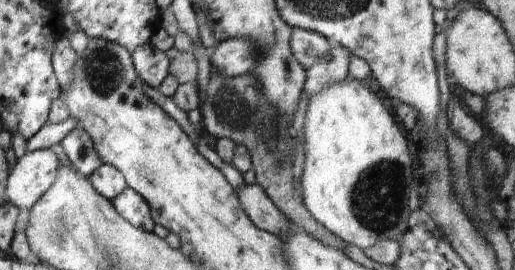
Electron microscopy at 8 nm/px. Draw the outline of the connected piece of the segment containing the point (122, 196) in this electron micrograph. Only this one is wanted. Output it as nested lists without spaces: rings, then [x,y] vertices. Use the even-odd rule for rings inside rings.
[[[127,186],[111,201],[114,210],[116,210],[126,222],[146,232],[153,232],[152,230],[154,230],[156,224],[152,220],[150,207],[138,192]]]

